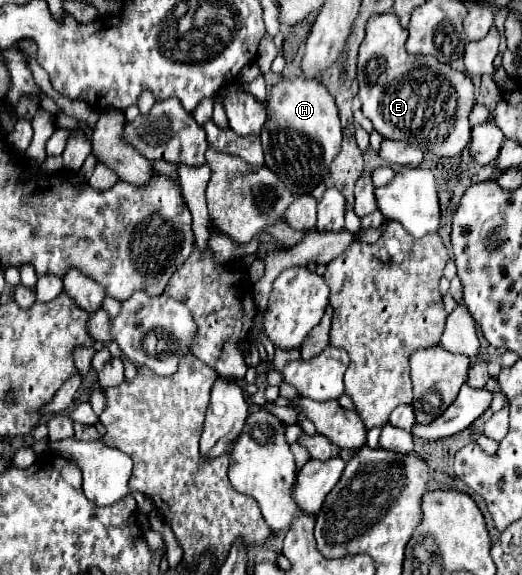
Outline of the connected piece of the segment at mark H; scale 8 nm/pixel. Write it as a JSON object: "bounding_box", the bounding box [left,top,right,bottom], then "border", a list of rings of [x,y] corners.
{"bounding_box":[261,77,341,195],"border":[[[281,77],[271,87],[267,101],[267,121],[261,131],[265,165],[277,173],[293,195],[311,193],[327,175],[331,161],[341,151],[341,123],[333,95],[321,81],[305,81],[305,77]]]}

